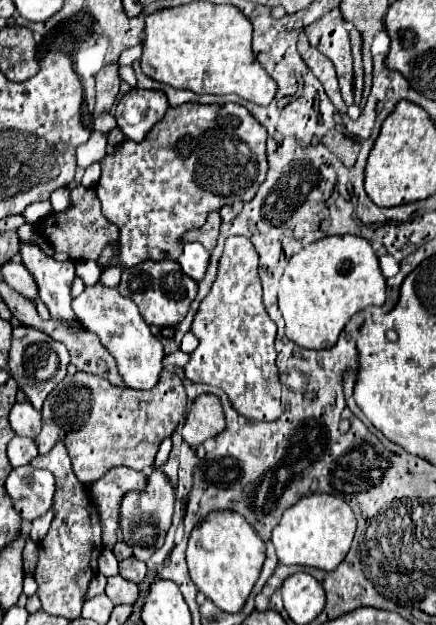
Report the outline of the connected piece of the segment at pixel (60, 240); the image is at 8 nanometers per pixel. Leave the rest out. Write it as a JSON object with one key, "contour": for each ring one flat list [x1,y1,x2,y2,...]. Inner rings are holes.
{"contour":[[82,185,76,187,70,193,70,199,74,201,74,207,64,211,64,213,56,213,54,217,48,217,42,231,46,235,46,239,52,243,52,247,56,251,64,251,68,253,70,259,74,261,96,261,100,257,100,247,104,247,104,243,116,243,118,235,116,235,116,227,112,227,112,223,108,223,108,219,104,219,102,211,100,211,100,201,94,195,94,189,84,189]]}

